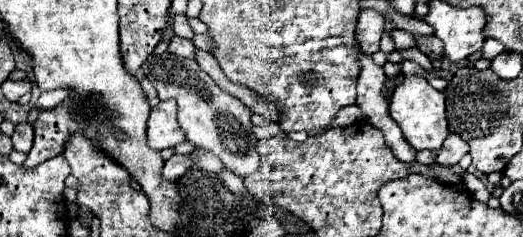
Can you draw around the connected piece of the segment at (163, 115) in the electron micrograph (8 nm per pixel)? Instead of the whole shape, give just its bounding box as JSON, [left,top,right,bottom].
[148,101,186,151]

